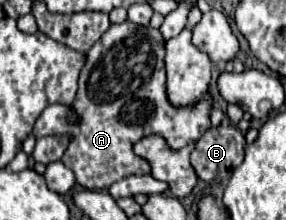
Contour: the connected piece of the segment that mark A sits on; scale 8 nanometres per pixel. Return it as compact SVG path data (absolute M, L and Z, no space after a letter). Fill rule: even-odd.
M130 20L122 24L112 24L108 32L88 50L86 64L80 72L78 92L74 98L72 108L64 104L50 104L34 124L34 136L70 136L70 144L62 156L64 166L68 166L76 182L86 190L108 190L114 182L132 176L132 174L150 174L152 166L148 160L134 154L134 144L146 136L162 136L168 142L170 150L180 150L192 142L196 142L208 128L210 128L210 112L212 112L212 94L204 92L196 104L190 106L174 106L166 96L166 70L164 70L164 56L166 56L166 40L160 30L150 26L138 26ZM70 112L80 116L78 124L70 124L66 116Z

